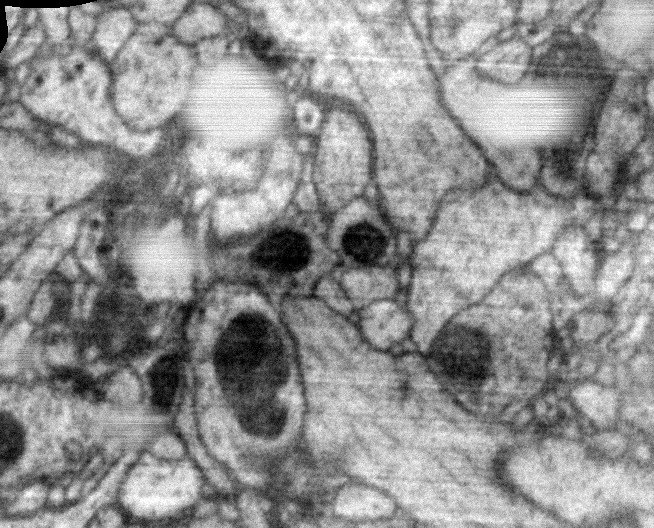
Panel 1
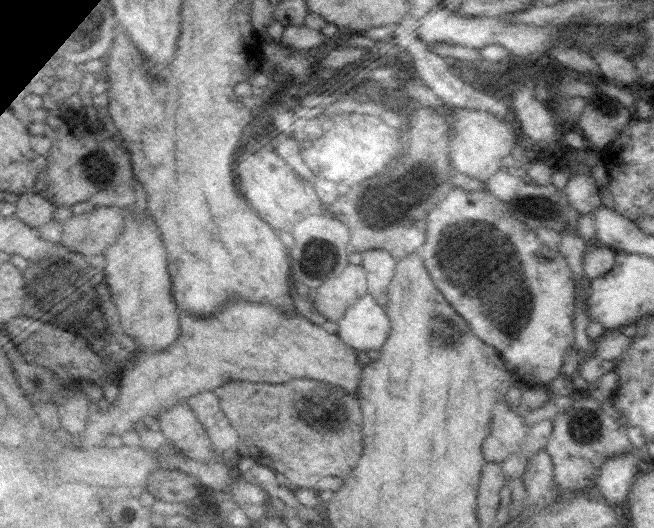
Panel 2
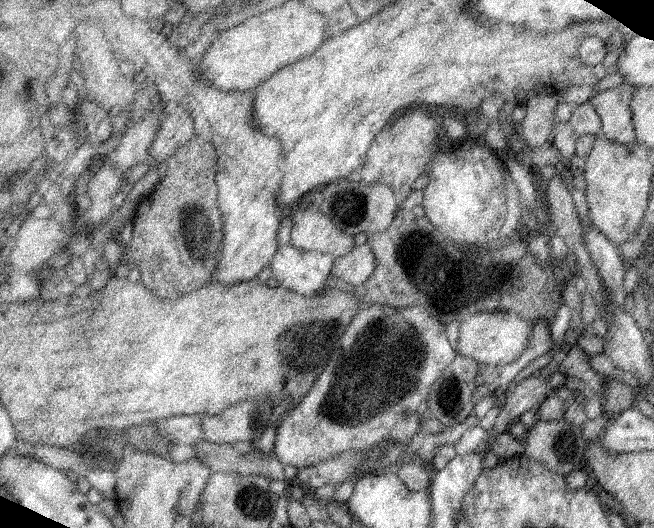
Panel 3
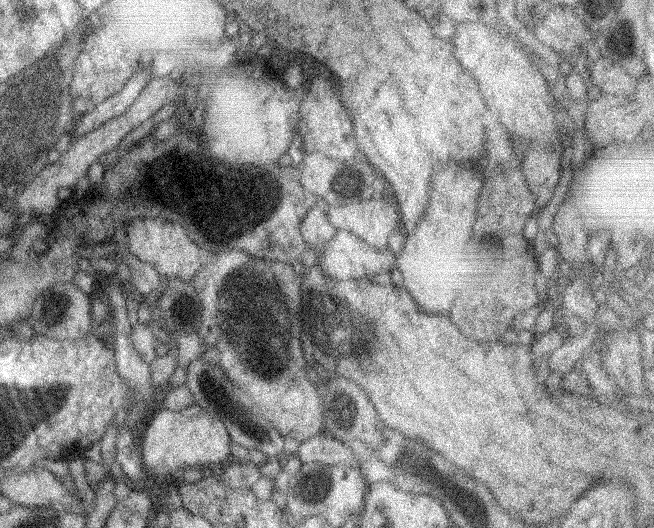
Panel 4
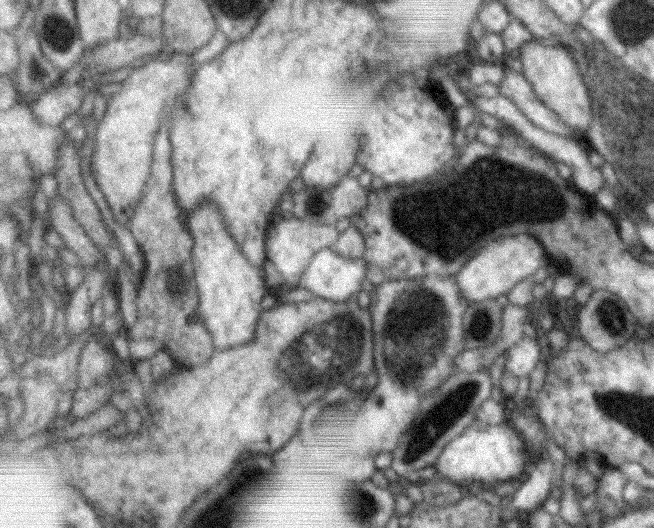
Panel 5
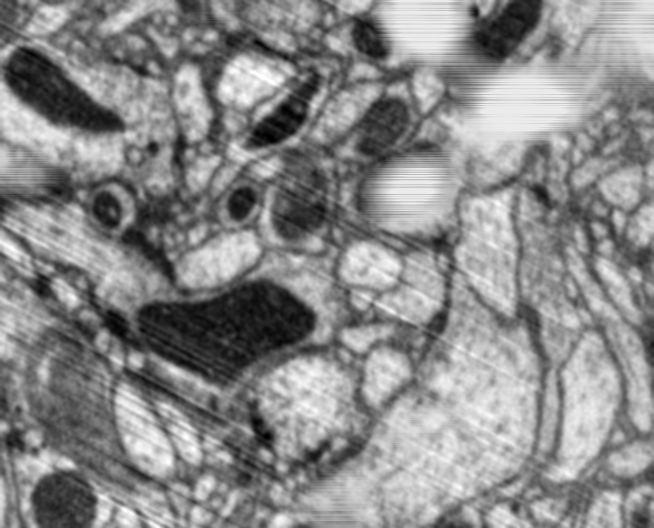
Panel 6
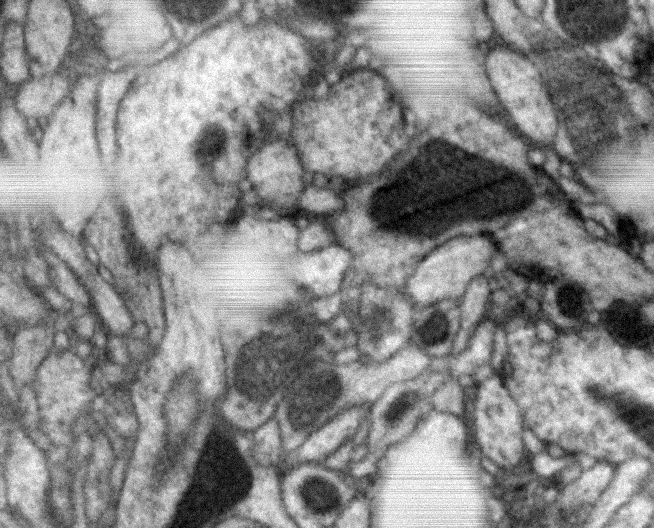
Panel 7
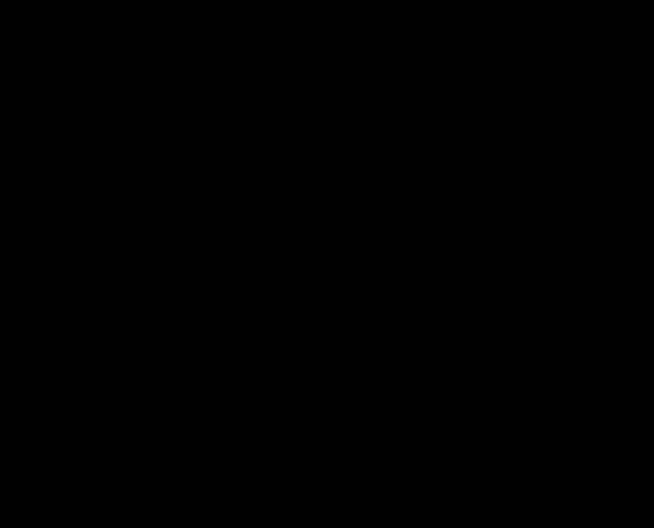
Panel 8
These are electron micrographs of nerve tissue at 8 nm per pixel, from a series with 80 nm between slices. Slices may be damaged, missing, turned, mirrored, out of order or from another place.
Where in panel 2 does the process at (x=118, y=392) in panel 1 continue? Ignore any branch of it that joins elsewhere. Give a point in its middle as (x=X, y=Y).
(x=584, y=193)

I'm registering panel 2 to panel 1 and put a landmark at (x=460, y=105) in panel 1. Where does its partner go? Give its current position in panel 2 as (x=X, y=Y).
(x=154, y=228)

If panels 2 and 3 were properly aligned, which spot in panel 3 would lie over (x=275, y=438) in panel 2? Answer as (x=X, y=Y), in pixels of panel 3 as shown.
(x=167, y=209)

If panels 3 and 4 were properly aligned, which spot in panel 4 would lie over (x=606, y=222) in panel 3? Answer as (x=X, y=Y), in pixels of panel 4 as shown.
(x=105, y=89)

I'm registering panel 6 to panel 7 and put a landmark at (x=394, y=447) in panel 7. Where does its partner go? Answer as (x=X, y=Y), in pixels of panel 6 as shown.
(x=299, y=83)

